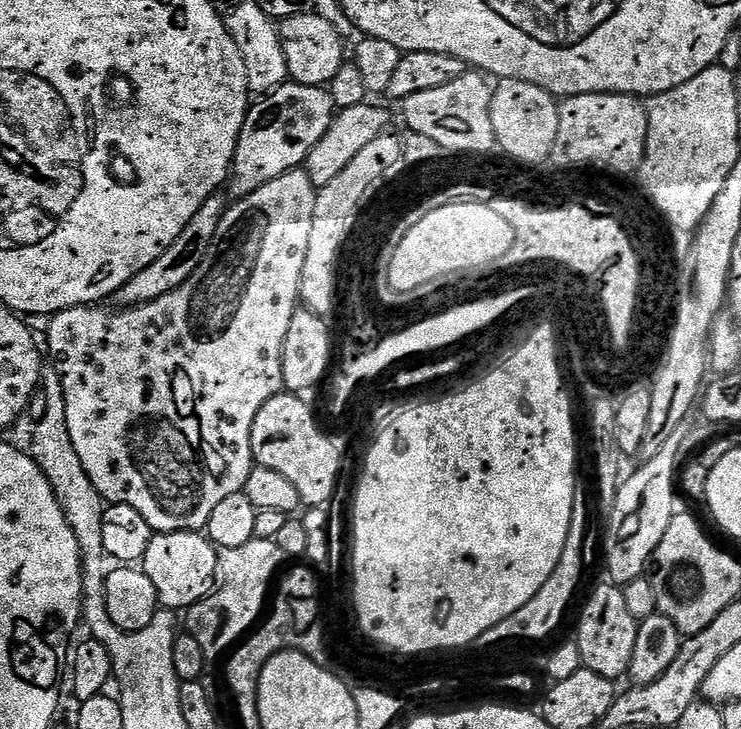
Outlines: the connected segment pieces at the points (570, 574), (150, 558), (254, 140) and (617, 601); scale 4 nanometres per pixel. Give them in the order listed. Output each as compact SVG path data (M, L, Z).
M578 494L574 498L574 510L570 518L570 534L566 538L566 546L562 550L562 558L558 558L558 566L554 566L554 574L546 578L546 586L522 606L522 610L514 610L510 618L498 622L486 634L479 638L482 645L492 643L504 636L545 636L552 638L560 628L560 623L564 620L564 615L568 612L568 607L572 604L572 599L576 596L576 591L580 588L580 579L584 576L584 539L588 536L588 500L584 494Z
M203 531L162 532L153 535L142 561L142 571L154 582L161 609L187 610L205 600L217 587L220 557L216 545Z
M289 82L274 89L269 96L257 99L249 107L240 131L230 179L226 184L227 195L232 195L233 201L241 200L266 186L266 182L274 182L274 178L282 178L282 174L301 167L310 150L318 146L322 134L330 130L333 115L334 105L324 86Z
M611 582L598 585L592 597L585 602L584 613L580 616L580 629L574 633L574 639L580 645L583 667L615 681L619 681L620 676L627 677L634 653L637 625L634 614L630 614L630 609L626 607L623 591Z

